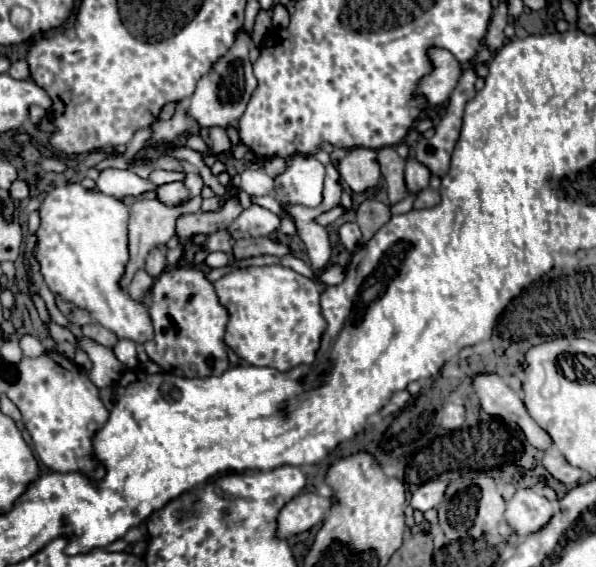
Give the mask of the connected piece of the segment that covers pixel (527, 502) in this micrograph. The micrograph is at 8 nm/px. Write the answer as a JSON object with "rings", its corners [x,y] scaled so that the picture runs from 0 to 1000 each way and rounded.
{"rings":[[[871,861],[851,885],[847,914],[871,945],[901,938],[911,924],[918,924],[918,917],[924,917],[924,910],[928,889],[914,875],[898,871],[891,861]]]}

